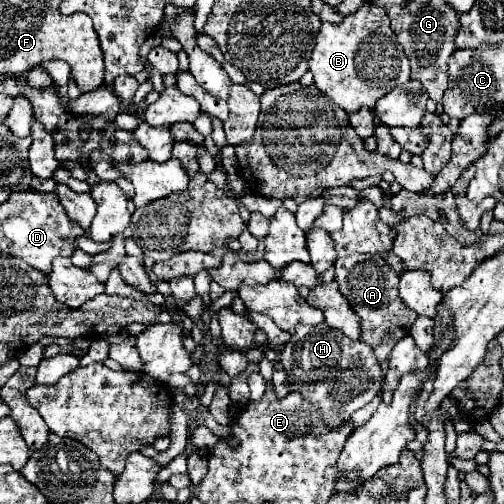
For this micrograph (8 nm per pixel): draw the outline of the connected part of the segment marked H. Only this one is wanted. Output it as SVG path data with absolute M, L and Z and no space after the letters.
M326 323L296 327L296 335L280 349L280 363L288 373L288 381L292 381L290 389L302 391L304 399L318 407L322 421L330 427L348 421L356 409L370 403L382 389L382 367L372 347L346 337Z

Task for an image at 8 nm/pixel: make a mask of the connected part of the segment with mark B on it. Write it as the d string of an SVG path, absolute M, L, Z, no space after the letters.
M364 3L356 13L344 17L344 21L338 25L324 23L320 35L316 37L316 47L312 51L312 59L308 61L308 65L314 75L314 85L348 113L360 111L362 107L372 109L380 97L392 91L392 87L410 81L410 63L404 55L404 49L396 43L396 35L392 35L388 15L384 13L384 9L372 3Z

